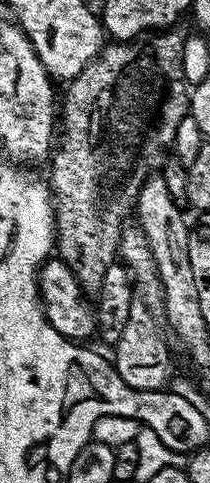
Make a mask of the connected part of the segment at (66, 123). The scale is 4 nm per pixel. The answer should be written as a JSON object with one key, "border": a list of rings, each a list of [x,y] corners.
{"border":[[[167,29],[161,33],[147,33],[137,39],[110,41],[103,46],[102,52],[94,56],[94,60],[82,70],[75,79],[65,84],[66,96],[60,99],[60,134],[52,151],[50,163],[50,179],[48,186],[52,192],[54,205],[54,230],[56,232],[56,255],[63,259],[74,270],[74,276],[82,284],[83,292],[96,293],[100,289],[100,281],[104,281],[104,272],[108,265],[118,259],[118,245],[122,236],[122,228],[127,226],[129,217],[135,210],[138,194],[147,179],[162,167],[168,152],[174,146],[176,129],[180,129],[180,121],[188,118],[190,111],[191,88],[186,88],[186,67],[182,64],[182,50],[186,47],[186,35],[179,29]]]}

